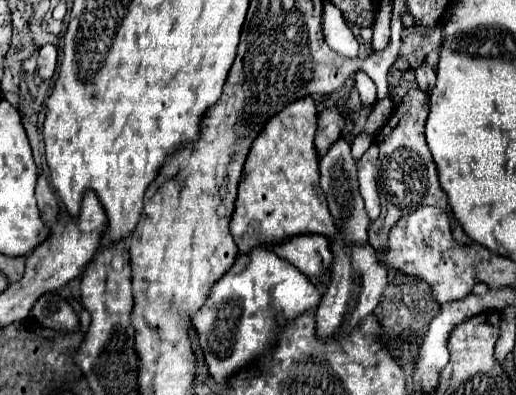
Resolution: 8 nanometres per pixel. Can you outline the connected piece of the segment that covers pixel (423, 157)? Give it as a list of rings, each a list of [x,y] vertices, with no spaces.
[[[412,87],[402,103],[394,109],[388,123],[378,131],[376,145],[380,147],[380,171],[378,171],[378,193],[382,199],[382,215],[370,223],[368,243],[374,249],[380,249],[388,241],[390,227],[406,213],[422,205],[436,205],[442,209],[450,209],[448,197],[438,181],[438,169],[432,159],[432,153],[426,145],[424,123],[428,117],[428,95],[420,87]]]

